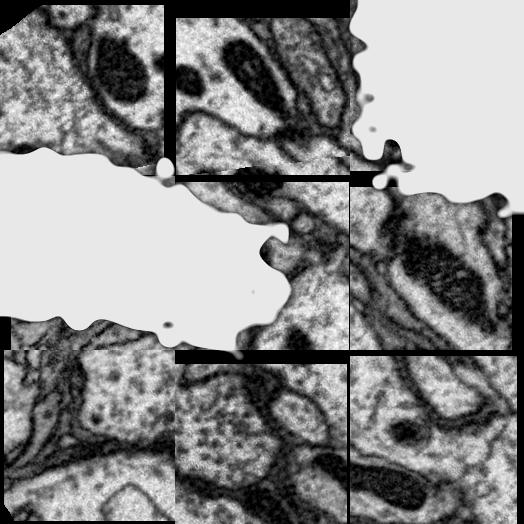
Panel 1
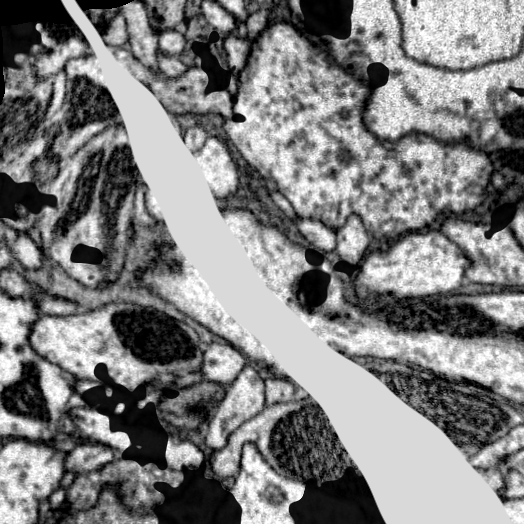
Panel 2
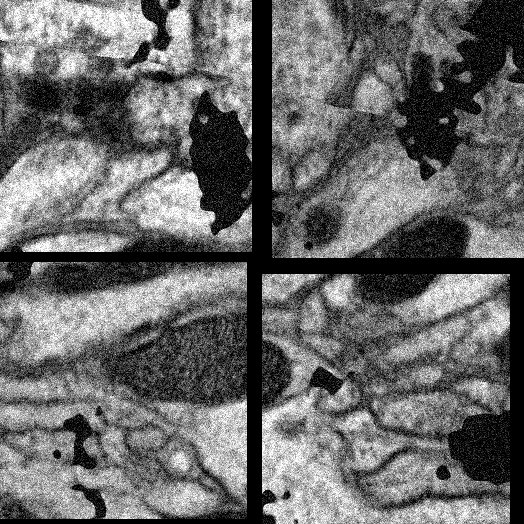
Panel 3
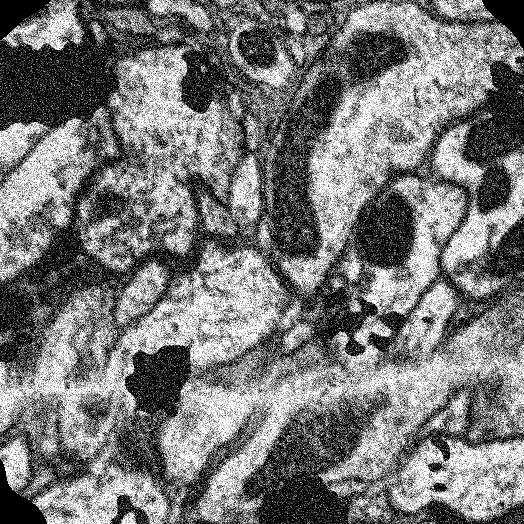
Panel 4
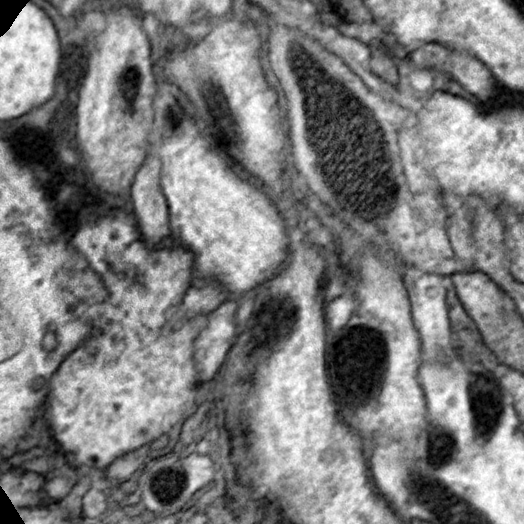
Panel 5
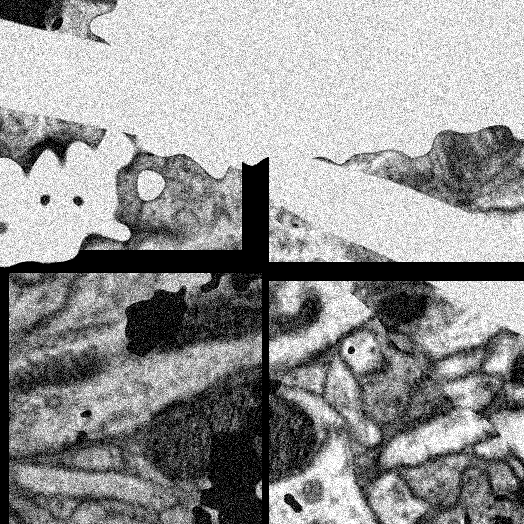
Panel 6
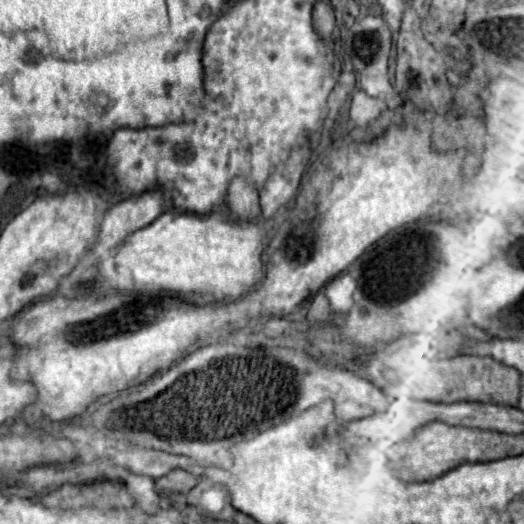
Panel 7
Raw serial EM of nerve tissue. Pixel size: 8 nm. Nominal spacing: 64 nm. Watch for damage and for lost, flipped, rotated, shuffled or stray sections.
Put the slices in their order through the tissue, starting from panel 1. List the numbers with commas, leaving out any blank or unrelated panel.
1, 4, 5, 7, 3, 2, 6

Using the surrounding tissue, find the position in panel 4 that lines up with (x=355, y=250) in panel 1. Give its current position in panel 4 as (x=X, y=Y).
(x=315, y=344)

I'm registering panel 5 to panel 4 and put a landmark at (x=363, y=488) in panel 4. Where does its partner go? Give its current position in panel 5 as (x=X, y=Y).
(x=405, y=103)

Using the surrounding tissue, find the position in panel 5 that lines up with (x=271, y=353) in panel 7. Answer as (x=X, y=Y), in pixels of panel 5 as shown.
(x=344, y=216)

